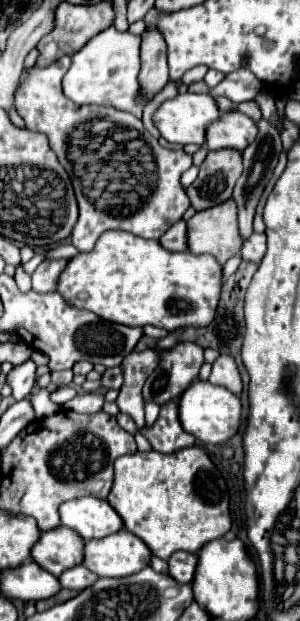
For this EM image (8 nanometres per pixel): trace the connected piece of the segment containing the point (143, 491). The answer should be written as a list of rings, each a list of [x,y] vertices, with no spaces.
[[[188,447],[170,455],[158,451],[124,455],[114,461],[114,485],[108,495],[108,503],[122,517],[124,527],[148,543],[152,555],[170,559],[174,551],[198,553],[206,543],[224,537],[232,527],[230,517],[230,493],[220,469],[212,463],[210,455],[200,447]]]

